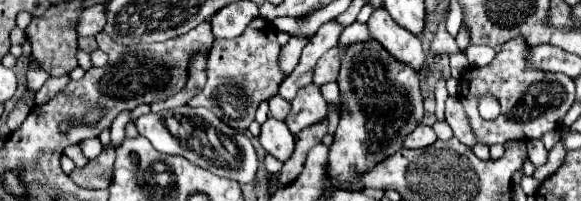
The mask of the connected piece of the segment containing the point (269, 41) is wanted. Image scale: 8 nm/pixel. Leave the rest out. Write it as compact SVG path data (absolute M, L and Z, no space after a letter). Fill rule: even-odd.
M254 18L238 38L214 40L206 64L208 82L204 90L188 102L188 106L204 106L212 110L220 120L228 122L232 128L246 130L254 120L258 104L276 96L284 80L284 72L278 66L278 54L280 44L276 40L276 28L264 18Z

